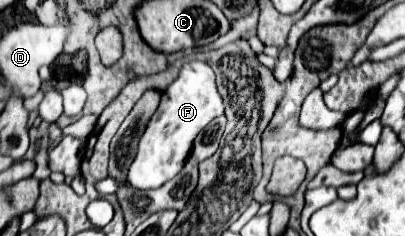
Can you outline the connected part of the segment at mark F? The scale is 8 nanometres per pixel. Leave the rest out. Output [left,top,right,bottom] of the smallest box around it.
[128,60,224,190]

